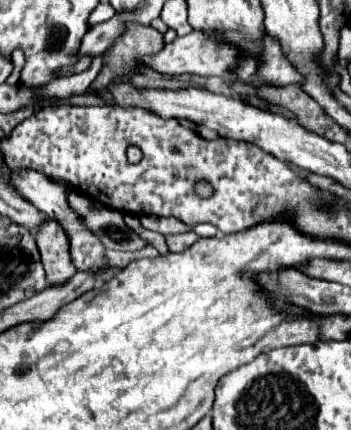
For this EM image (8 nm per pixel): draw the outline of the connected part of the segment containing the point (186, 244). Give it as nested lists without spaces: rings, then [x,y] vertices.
[[[193,231],[183,233],[183,235],[165,235],[165,241],[173,253],[181,253],[181,251],[189,249],[195,241],[199,241],[199,235],[195,235]]]

